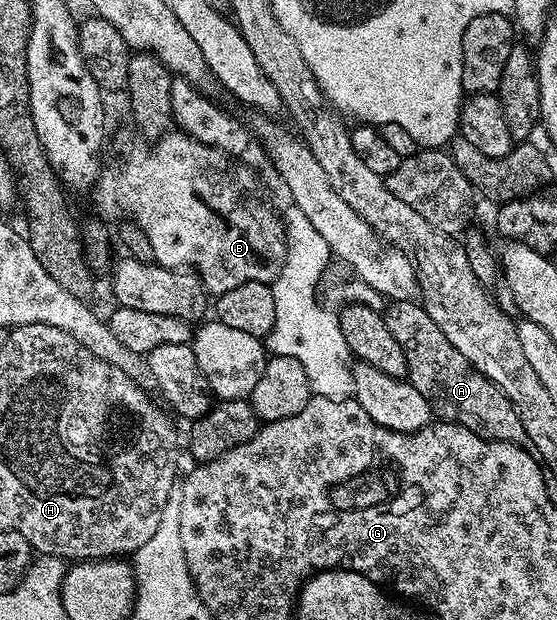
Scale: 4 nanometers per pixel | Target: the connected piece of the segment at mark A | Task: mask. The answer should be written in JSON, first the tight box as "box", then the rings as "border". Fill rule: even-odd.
{"box":[382,299,527,445],"border":[[[396,299],[386,305],[387,311],[382,312],[384,325],[388,327],[394,341],[401,345],[407,366],[406,378],[413,385],[413,389],[417,389],[417,393],[421,393],[421,397],[429,401],[432,412],[440,420],[461,425],[477,433],[482,439],[496,439],[520,445],[527,443],[525,425],[521,425],[521,416],[516,407],[501,393],[497,385],[490,383],[476,367],[465,361],[465,357],[461,357],[461,353],[457,353],[457,349],[453,349],[453,345],[449,345],[449,337],[445,337],[441,329],[437,329],[433,317],[429,317],[429,313],[422,305],[409,299]]]}

